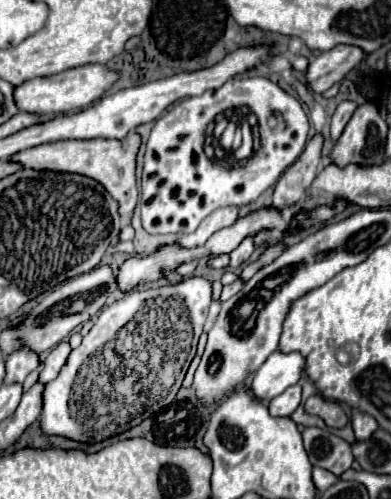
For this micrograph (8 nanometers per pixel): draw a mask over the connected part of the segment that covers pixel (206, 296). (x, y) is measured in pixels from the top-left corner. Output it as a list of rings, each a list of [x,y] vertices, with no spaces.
[[[202,276],[184,278],[178,284],[168,284],[152,290],[132,290],[118,302],[100,312],[92,330],[82,344],[72,350],[64,372],[44,388],[44,412],[40,426],[44,434],[58,434],[78,442],[100,442],[114,434],[140,424],[160,408],[172,404],[184,374],[196,354],[196,344],[202,334],[208,306],[212,302],[212,284]]]

